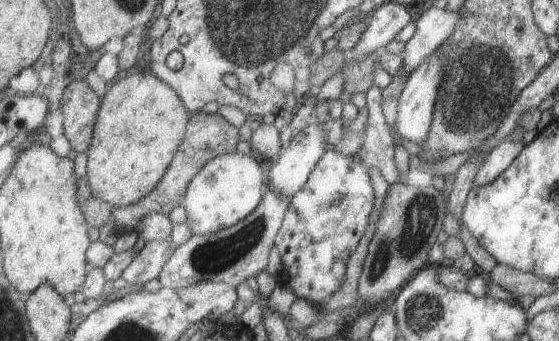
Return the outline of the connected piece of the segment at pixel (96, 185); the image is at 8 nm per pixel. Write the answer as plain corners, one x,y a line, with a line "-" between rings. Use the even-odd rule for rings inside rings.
150,71
127,74
117,82
106,85
105,93
99,101
95,133
91,136
91,144
86,152
85,176
91,193
96,198
114,207
125,207
138,202
158,184
184,136
191,114
172,88

